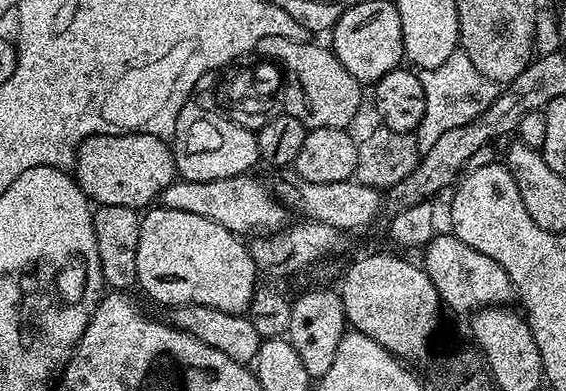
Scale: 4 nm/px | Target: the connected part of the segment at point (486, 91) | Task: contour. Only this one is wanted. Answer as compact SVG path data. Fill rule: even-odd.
M461 50L449 58L443 67L421 71L419 75L426 97L426 110L419 128L414 132L421 157L429 154L431 148L434 148L435 141L443 133L474 121L489 108L499 94L497 83L482 76Z

